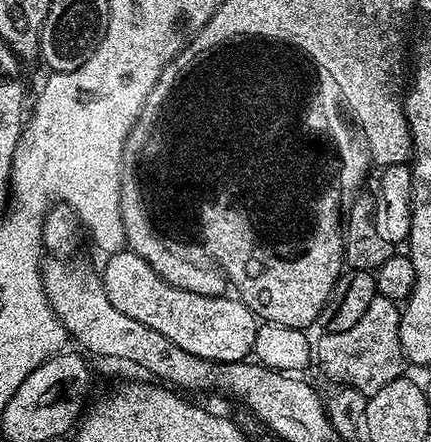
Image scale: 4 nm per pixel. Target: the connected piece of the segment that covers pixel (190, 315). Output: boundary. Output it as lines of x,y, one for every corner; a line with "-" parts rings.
129,249
110,252
101,274
101,285
113,309
141,321
149,329
157,329
161,337
169,337
173,345
197,357
218,363
238,363
246,360
255,349
255,314
238,298
202,295
169,285
141,257

